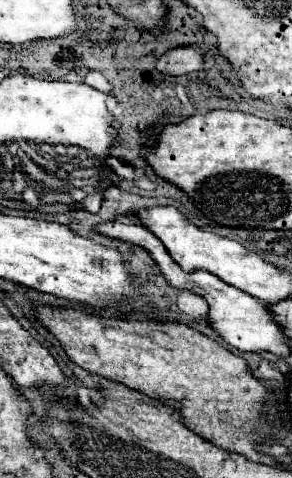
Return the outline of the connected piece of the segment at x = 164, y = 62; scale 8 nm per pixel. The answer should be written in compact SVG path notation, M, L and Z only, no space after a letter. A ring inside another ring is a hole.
M173 48L167 50L155 64L161 74L183 76L189 72L197 72L203 68L203 54L191 48Z

